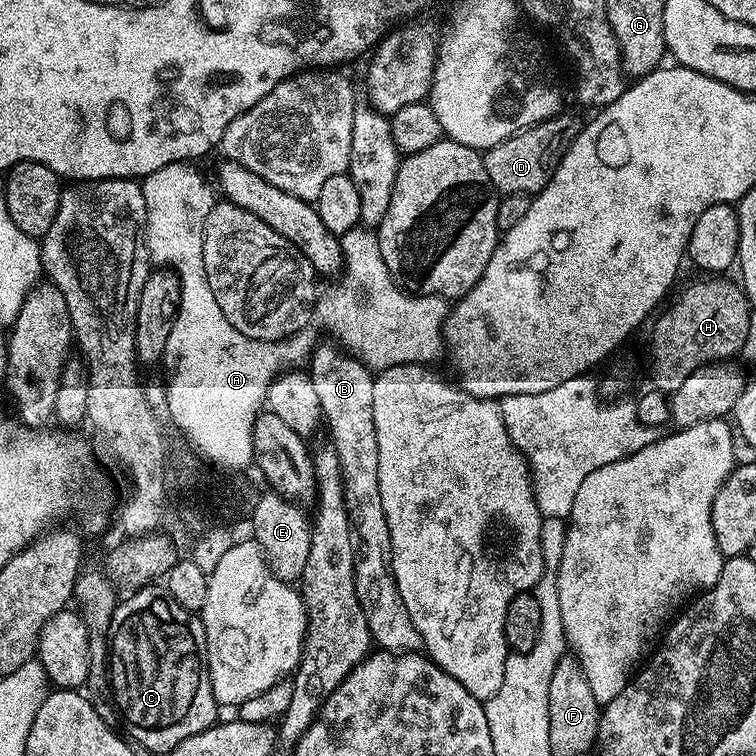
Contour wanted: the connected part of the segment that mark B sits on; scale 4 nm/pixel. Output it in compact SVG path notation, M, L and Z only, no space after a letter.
M317 343L312 349L306 371L318 394L323 423L332 435L330 446L338 454L342 466L344 501L356 546L354 586L358 602L366 614L373 645L385 652L420 652L424 647L414 626L406 602L398 594L392 573L390 526L386 526L386 510L382 510L382 494L378 491L378 434L374 434L374 376L368 367L335 343Z

